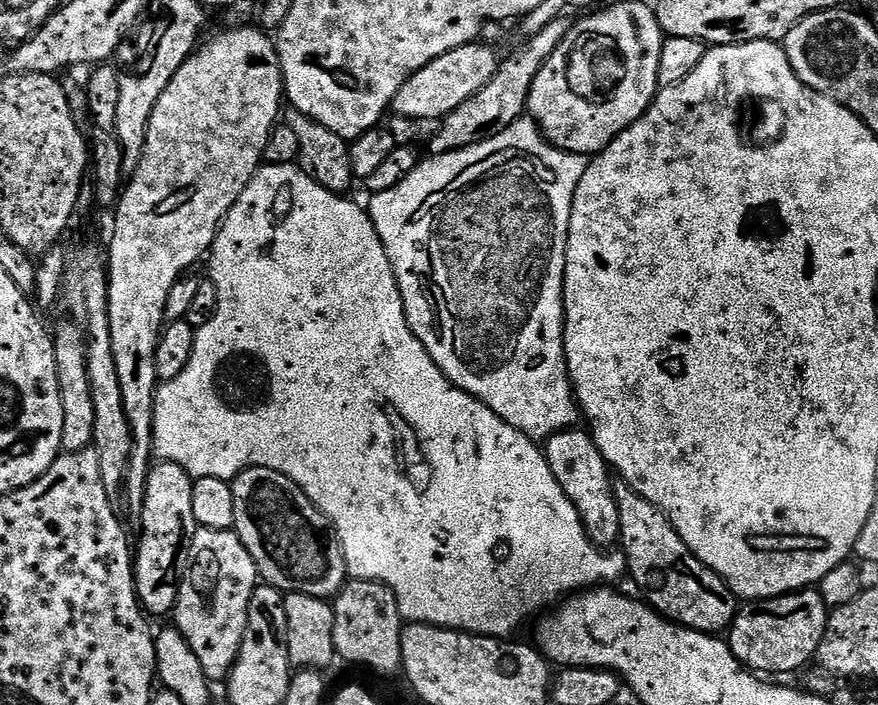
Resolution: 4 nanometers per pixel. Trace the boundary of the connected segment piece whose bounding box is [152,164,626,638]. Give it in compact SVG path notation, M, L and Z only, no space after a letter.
M264 164L256 172L254 179L246 186L246 190L242 190L238 202L234 202L234 206L229 210L219 232L216 233L216 241L210 249L212 261L209 262L208 268L212 271L209 272L210 278L218 290L218 306L214 318L210 318L210 322L206 322L206 326L196 329L194 354L190 358L190 362L186 362L186 370L182 370L182 374L178 374L178 378L163 381L156 389L154 430L152 431L152 451L155 459L157 461L174 462L178 466L182 466L182 470L189 472L196 480L209 476L210 478L231 482L236 479L237 474L248 468L269 468L286 474L286 478L295 482L307 494L310 502L314 502L316 509L327 520L332 521L332 529L336 531L336 537L339 538L342 546L342 554L346 558L349 577L354 580L378 580L383 582L395 594L401 617L414 624L436 624L440 628L454 628L458 632L475 632L477 636L500 638L505 635L504 620L524 620L527 616L534 615L535 612L541 611L540 613L543 613L545 611L543 608L547 604L553 603L552 605L555 605L565 594L575 594L599 585L601 582L616 582L612 580L618 579L622 574L624 576L626 572L623 551L612 552L614 550L600 547L588 536L586 526L583 524L583 519L579 516L574 502L567 497L562 486L558 484L558 479L555 478L550 468L550 462L547 461L545 456L545 449L537 441L530 439L526 433L519 432L514 426L510 426L510 422L498 418L498 414L494 414L494 410L490 410L490 406L486 406L478 398L466 394L460 388L455 388L446 378L446 374L442 374L442 370L434 362L434 358L430 358L426 346L422 346L422 342L418 342L418 338L410 330L404 303L402 302L402 294L398 290L394 270L390 266L390 258L386 258L386 250L378 238L378 230L374 226L372 217L361 205L359 208L354 201L344 199L348 198L326 190L321 184L314 182L314 178L306 175L296 164Z

